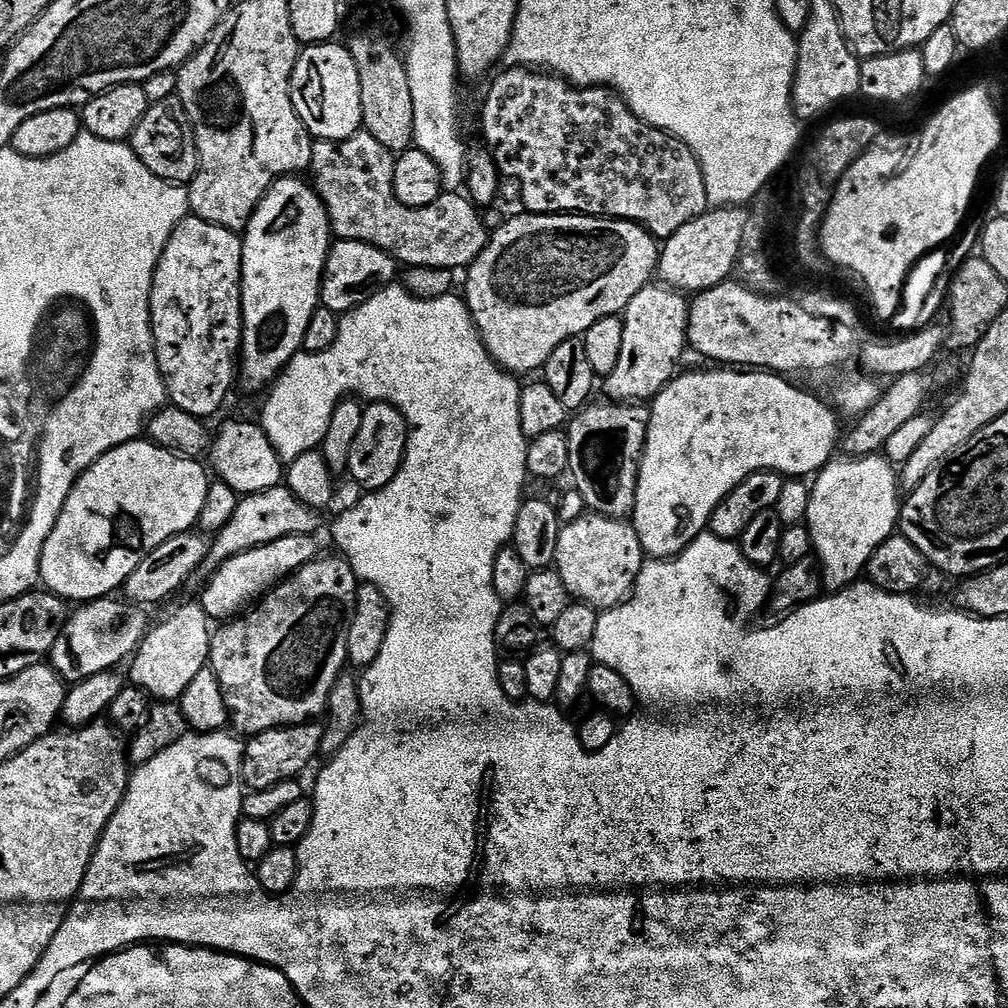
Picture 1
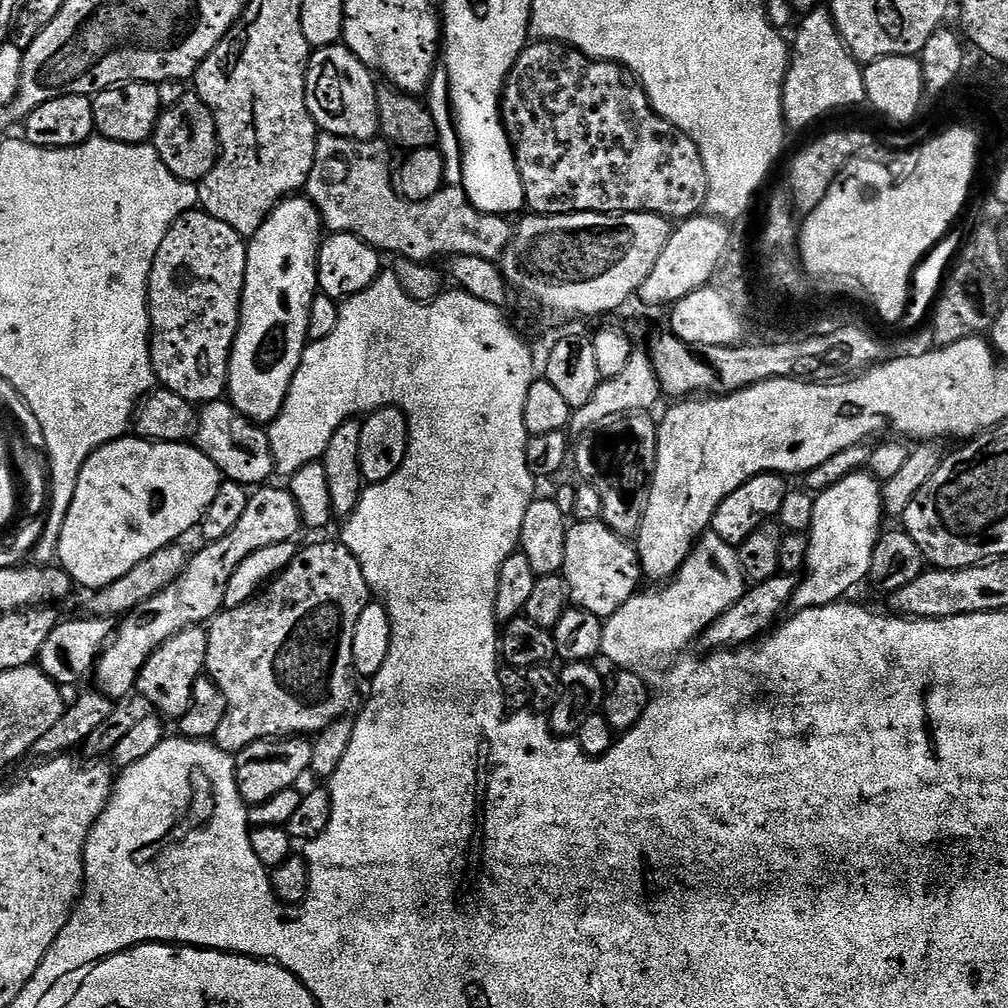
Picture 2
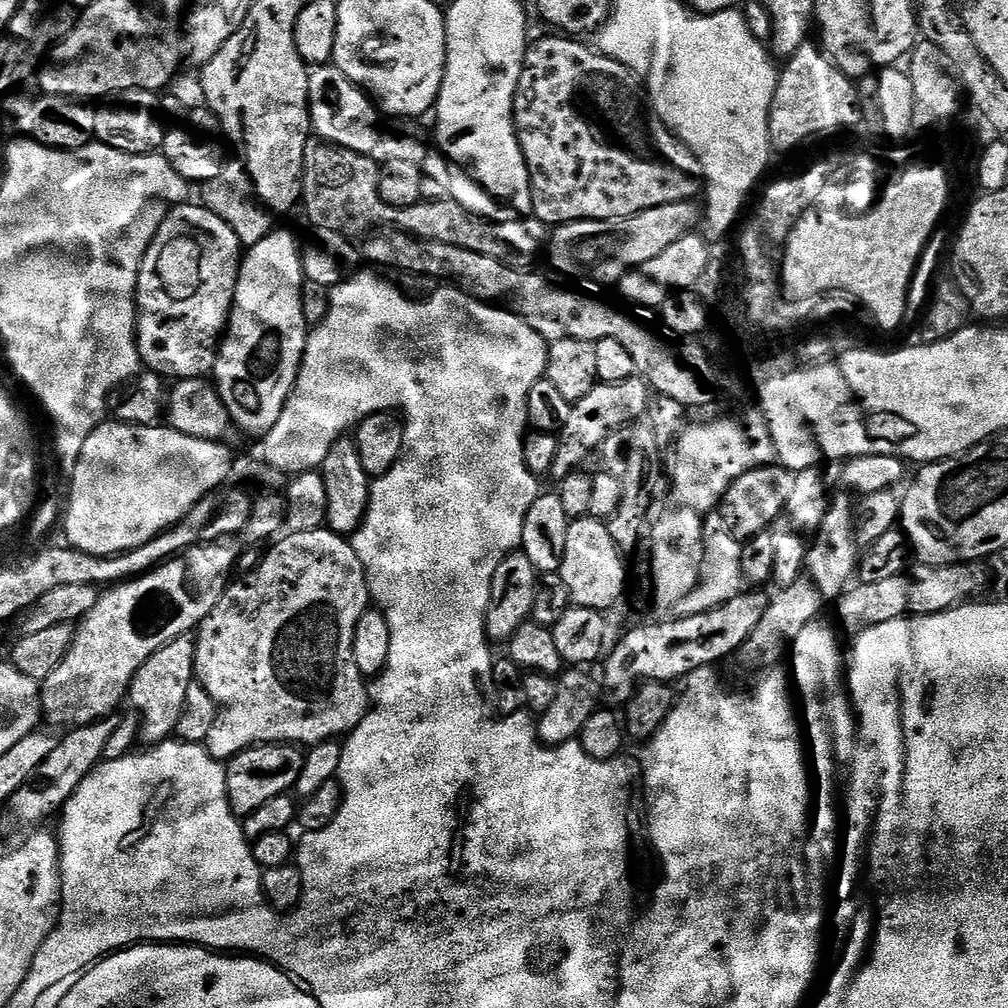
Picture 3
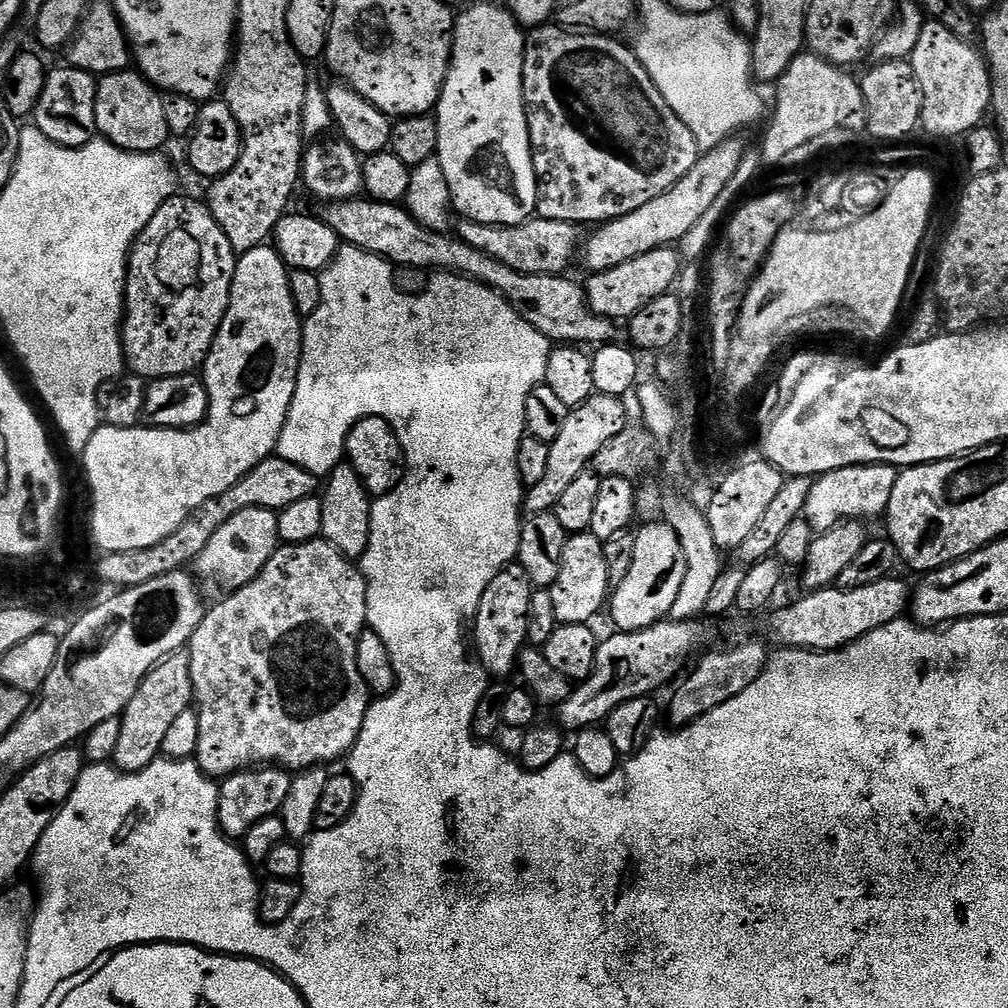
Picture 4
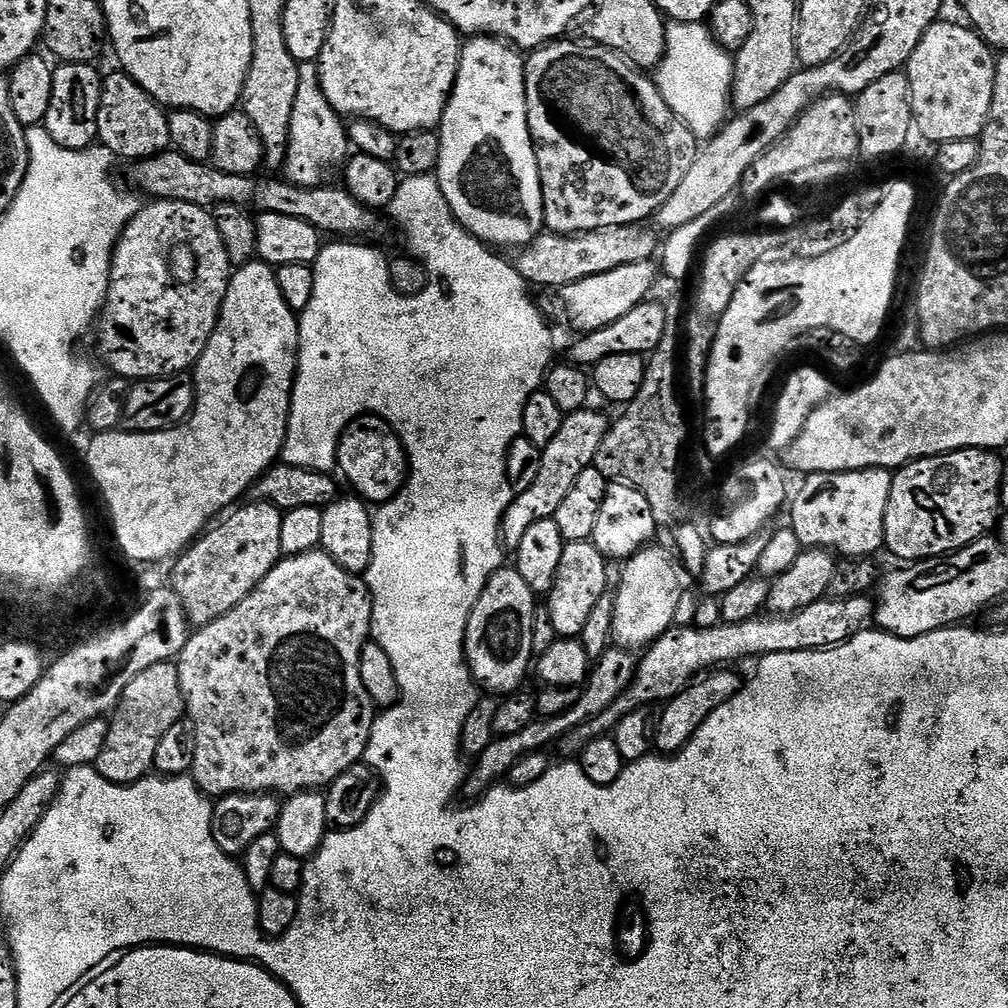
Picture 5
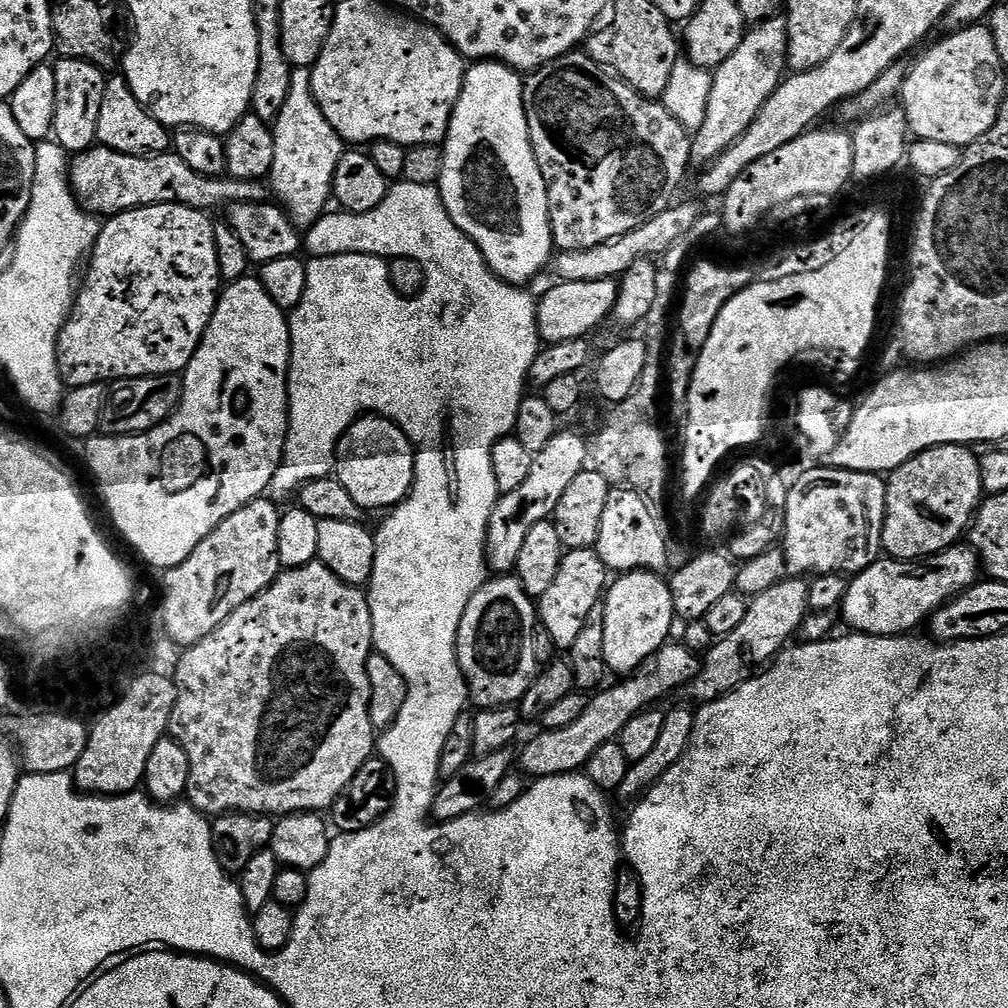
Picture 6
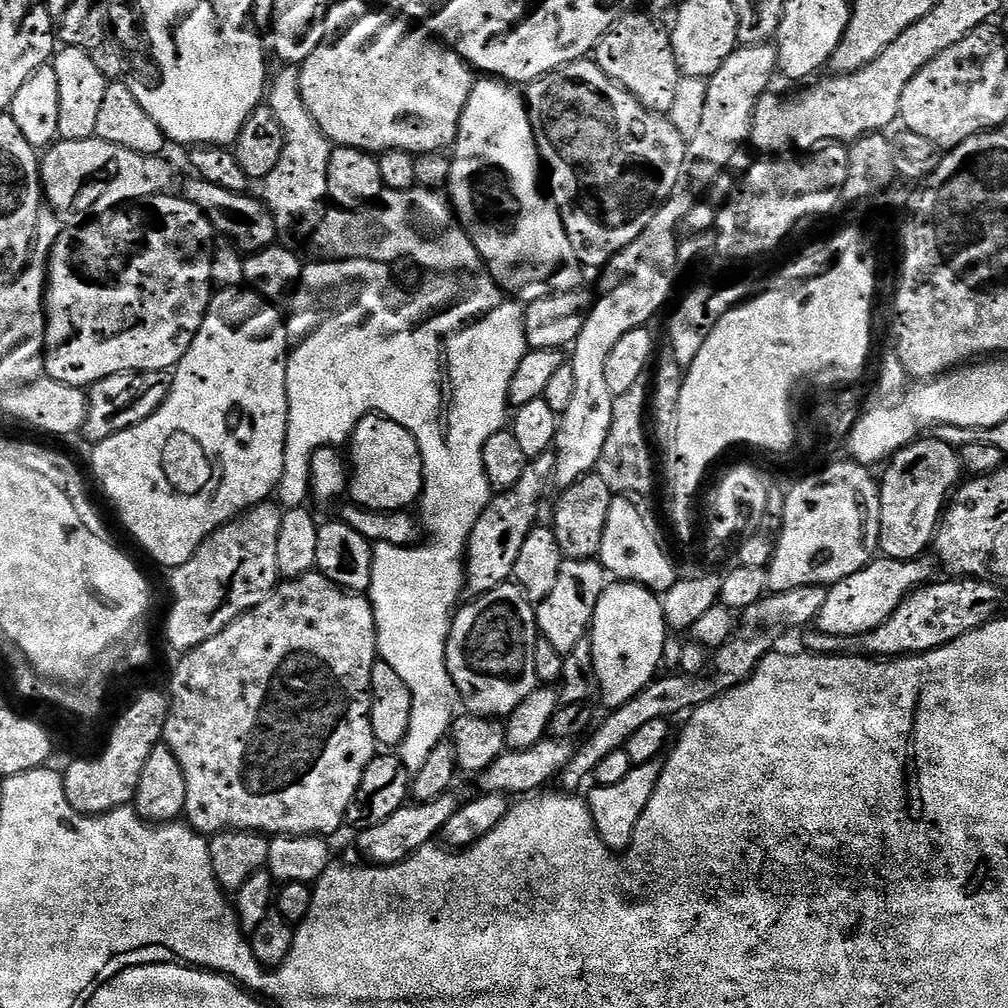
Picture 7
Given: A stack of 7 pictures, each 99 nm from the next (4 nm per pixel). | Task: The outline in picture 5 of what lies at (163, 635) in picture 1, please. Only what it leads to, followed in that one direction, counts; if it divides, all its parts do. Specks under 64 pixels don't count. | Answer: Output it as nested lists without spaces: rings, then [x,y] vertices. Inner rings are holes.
[[[165,662],[142,670],[122,694],[108,720],[106,746],[98,754],[95,768],[102,778],[115,784],[133,784],[153,771],[154,754],[158,750],[158,738],[166,735],[170,726],[181,723],[186,705],[176,664]]]

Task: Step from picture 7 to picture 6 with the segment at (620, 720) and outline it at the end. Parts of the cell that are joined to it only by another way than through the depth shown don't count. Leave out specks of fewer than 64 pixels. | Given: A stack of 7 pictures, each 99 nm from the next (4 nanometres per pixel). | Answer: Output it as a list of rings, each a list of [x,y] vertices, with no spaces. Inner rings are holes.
[[[785,578],[779,580],[770,590],[762,590],[762,594],[751,597],[748,600],[746,618],[730,634],[719,637],[708,649],[702,660],[700,674],[686,685],[686,693],[693,700],[691,703],[696,706],[713,704],[718,698],[729,696],[737,692],[748,680],[753,680],[763,669],[769,667],[772,661],[784,651],[788,640],[792,635],[799,633],[804,626],[804,620],[810,614],[808,607],[809,581],[804,578]]]

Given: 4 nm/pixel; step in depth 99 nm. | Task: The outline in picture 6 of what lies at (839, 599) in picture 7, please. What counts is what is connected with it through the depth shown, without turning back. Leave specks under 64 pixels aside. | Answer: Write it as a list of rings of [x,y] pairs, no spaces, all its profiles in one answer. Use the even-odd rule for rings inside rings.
[[[953,546],[937,556],[927,557],[926,562],[909,562],[906,560],[893,560],[881,558],[875,560],[869,568],[855,573],[849,581],[849,588],[842,605],[844,620],[849,629],[865,636],[902,636],[911,633],[925,623],[933,612],[937,612],[943,604],[948,603],[954,596],[971,588],[977,583],[982,572],[979,555],[971,547]]]

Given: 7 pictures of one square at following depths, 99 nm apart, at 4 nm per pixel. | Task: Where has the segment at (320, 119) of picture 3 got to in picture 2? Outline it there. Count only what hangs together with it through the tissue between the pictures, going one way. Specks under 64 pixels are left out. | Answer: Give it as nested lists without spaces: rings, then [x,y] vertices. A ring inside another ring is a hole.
[[[342,42],[315,49],[308,58],[304,97],[317,129],[330,136],[344,136],[347,140],[373,139],[380,119],[376,113],[378,84],[372,79],[373,73]]]

